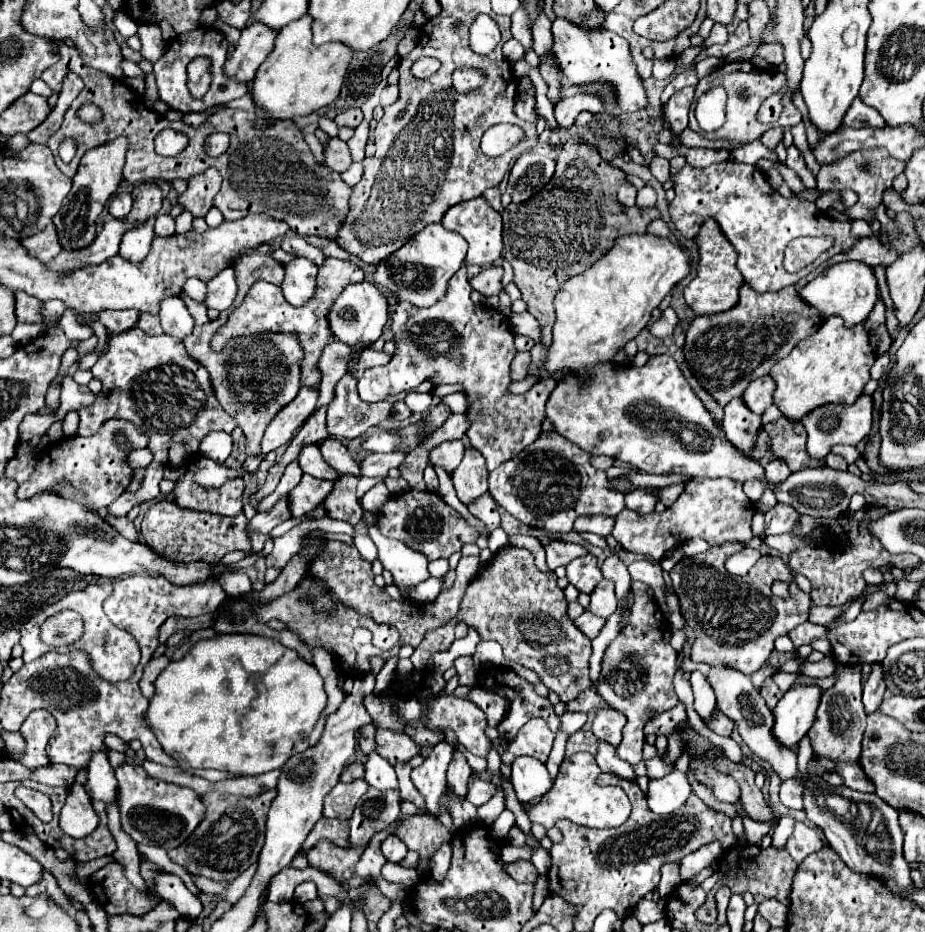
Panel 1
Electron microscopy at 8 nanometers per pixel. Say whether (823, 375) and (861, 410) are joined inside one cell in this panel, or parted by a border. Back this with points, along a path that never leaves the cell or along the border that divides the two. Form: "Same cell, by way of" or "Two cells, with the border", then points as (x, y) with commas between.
Two cells, with the border (802, 423), (806, 415), (809, 415), (813, 410), (821, 406), (829, 404), (851, 405), (862, 395)

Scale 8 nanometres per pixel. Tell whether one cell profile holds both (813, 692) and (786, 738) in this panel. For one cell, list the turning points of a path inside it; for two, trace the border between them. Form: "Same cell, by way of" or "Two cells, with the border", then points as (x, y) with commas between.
Same cell, by way of (788, 725)

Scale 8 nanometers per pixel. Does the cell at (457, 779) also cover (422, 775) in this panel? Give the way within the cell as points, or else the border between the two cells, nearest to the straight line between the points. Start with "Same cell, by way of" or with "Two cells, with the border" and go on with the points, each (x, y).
Two cells, with the border (449, 790), (446, 781), (446, 775), (448, 772), (449, 764), (452, 762), (455, 746)

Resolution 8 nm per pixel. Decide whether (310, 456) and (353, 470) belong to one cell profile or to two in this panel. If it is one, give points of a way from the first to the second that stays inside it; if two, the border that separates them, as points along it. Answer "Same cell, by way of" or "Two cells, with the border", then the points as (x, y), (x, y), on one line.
Two cells, with the border (319, 445), (319, 450), (325, 462), (337, 470), (340, 475)

